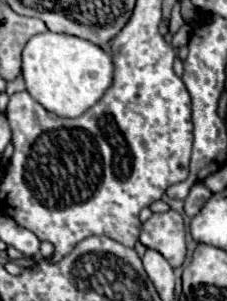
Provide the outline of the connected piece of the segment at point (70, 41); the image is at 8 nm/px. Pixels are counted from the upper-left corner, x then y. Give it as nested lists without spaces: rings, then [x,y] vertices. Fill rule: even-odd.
[[[43,32],[33,36],[23,50],[23,76],[27,92],[49,112],[57,116],[75,118],[101,100],[105,90],[113,84],[113,58],[101,46],[57,32]]]

